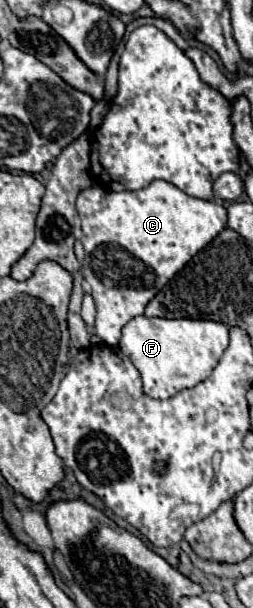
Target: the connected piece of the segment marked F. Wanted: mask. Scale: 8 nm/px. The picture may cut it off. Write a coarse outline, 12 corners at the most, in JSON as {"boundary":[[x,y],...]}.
{"boundary":[[133,317],[119,349],[149,397],[201,383],[229,345],[207,319]]}

